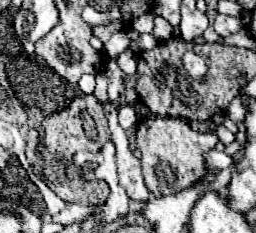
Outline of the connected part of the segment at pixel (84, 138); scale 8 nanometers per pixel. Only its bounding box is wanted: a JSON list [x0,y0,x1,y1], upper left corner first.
[26,96,110,204]

